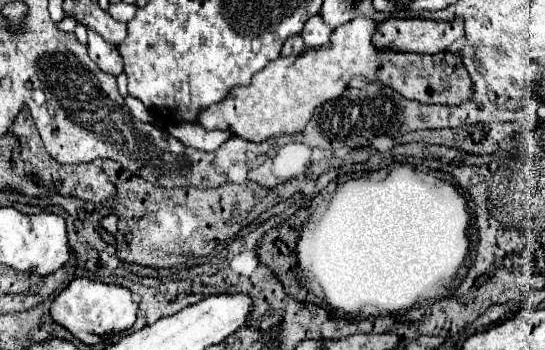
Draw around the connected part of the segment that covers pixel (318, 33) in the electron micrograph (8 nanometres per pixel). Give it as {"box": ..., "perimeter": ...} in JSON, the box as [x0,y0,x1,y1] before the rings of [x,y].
{"box":[302,16,332,48],"perimeter":[[[312,16],[306,24],[304,24],[304,30],[302,30],[302,40],[308,48],[320,48],[324,46],[326,42],[330,42],[330,36],[332,36],[332,28],[320,18],[320,16]]]}

